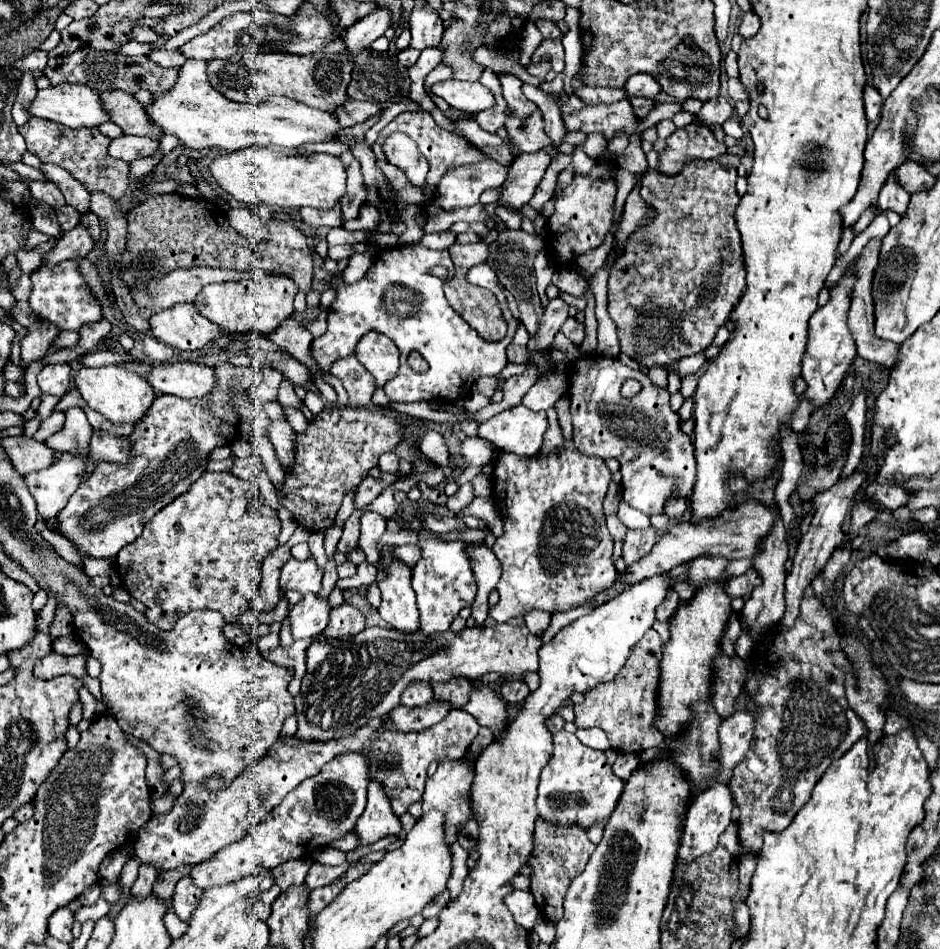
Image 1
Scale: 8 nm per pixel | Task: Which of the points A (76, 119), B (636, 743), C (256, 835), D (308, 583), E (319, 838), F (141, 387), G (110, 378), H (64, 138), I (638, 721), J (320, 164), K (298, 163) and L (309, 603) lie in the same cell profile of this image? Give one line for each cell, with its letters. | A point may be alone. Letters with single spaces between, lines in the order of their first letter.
A
B I
C E
D
F G
H
J K
L

